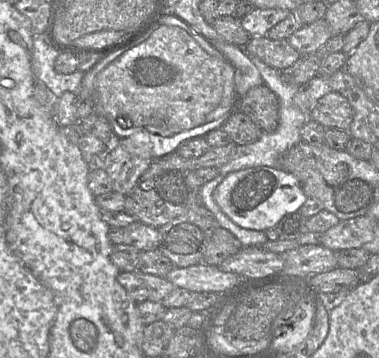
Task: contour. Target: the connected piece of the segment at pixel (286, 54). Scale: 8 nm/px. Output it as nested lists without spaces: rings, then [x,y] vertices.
[[[267,36],[252,37],[242,48],[252,59],[259,59],[277,70],[290,67],[301,57],[299,52],[290,45],[288,39],[272,40]]]

